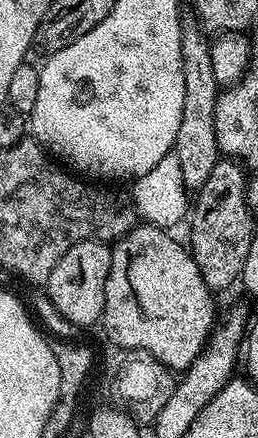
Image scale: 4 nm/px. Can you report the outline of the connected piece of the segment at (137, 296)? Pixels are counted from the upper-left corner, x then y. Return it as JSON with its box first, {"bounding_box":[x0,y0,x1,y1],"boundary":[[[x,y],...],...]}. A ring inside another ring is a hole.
{"bounding_box":[100,223,216,371],"boundary":[[[145,223],[135,224],[134,228],[129,229],[123,237],[117,238],[113,242],[110,254],[112,255],[112,267],[108,271],[108,283],[104,287],[104,311],[102,312],[102,320],[100,329],[106,332],[106,337],[114,345],[119,345],[125,351],[148,351],[148,355],[152,355],[156,359],[160,359],[160,363],[164,363],[171,371],[185,371],[191,363],[206,348],[206,341],[210,337],[210,331],[216,324],[216,316],[214,317],[214,297],[215,294],[206,286],[204,279],[200,275],[200,267],[196,267],[196,259],[190,254],[189,248],[185,244],[182,245],[176,238],[170,237],[167,230],[156,227],[155,225],[147,225]]]}

